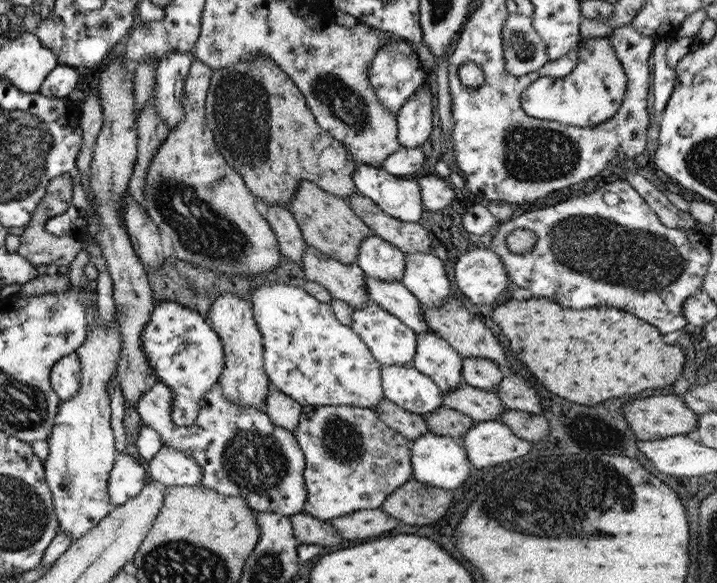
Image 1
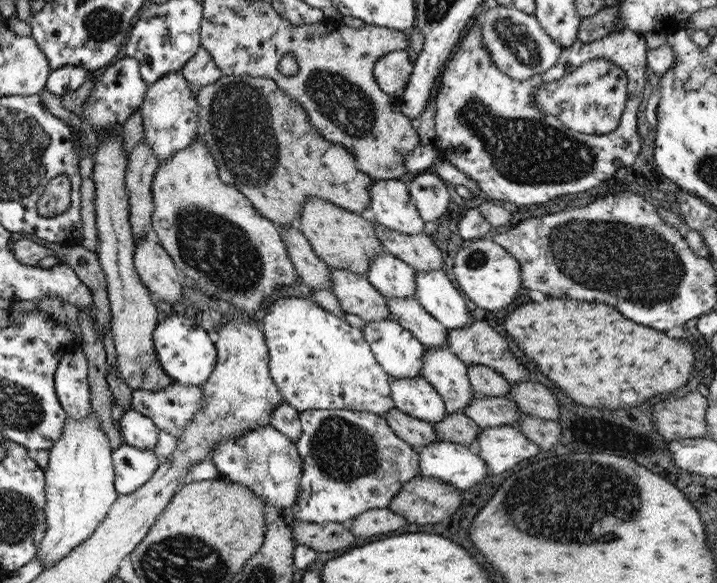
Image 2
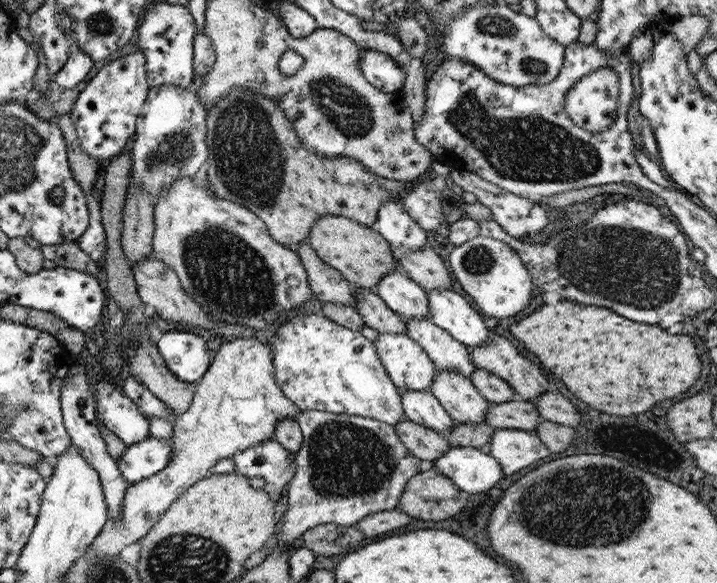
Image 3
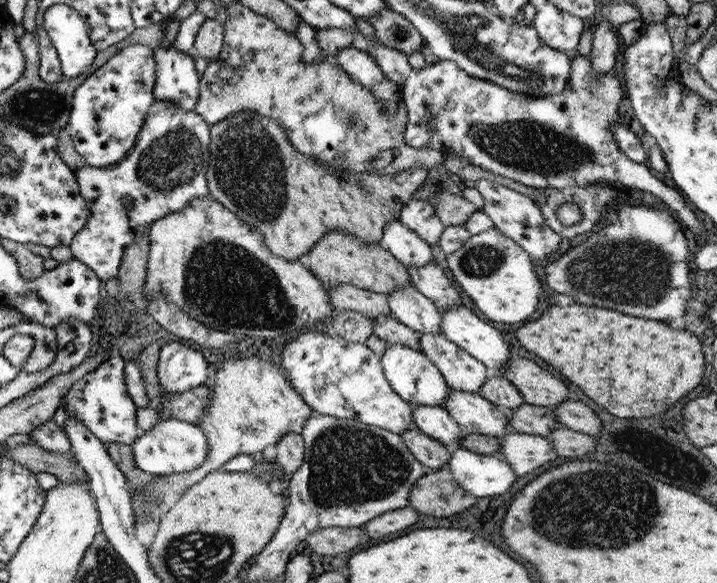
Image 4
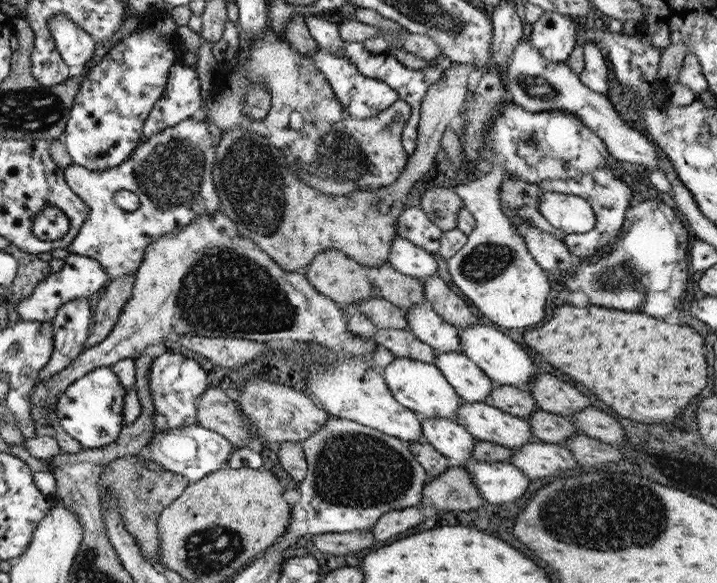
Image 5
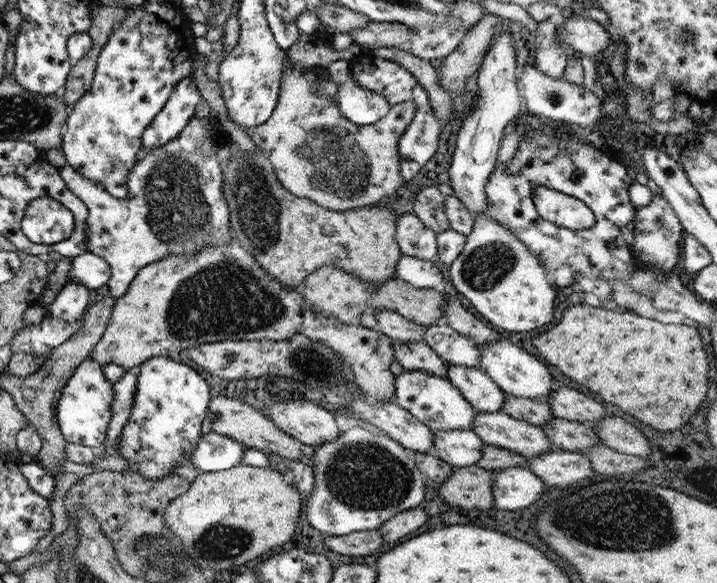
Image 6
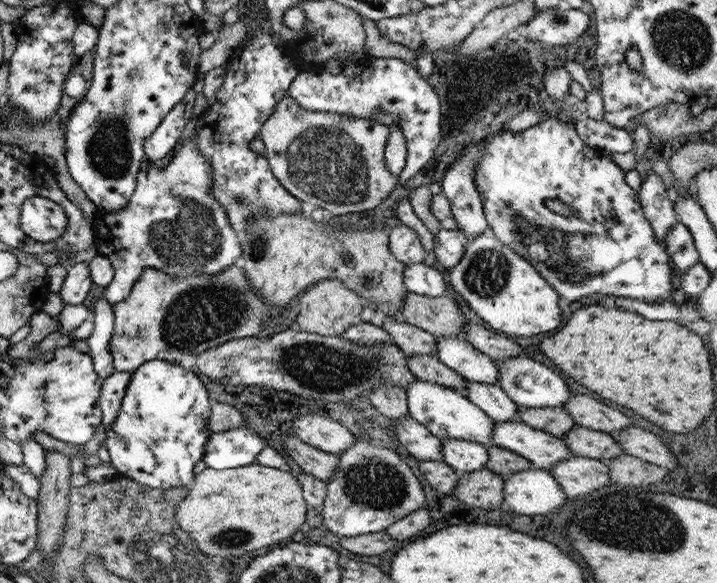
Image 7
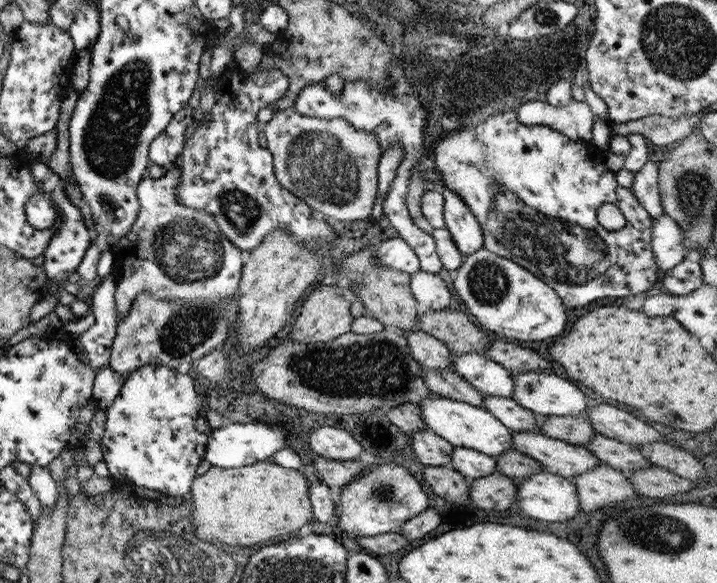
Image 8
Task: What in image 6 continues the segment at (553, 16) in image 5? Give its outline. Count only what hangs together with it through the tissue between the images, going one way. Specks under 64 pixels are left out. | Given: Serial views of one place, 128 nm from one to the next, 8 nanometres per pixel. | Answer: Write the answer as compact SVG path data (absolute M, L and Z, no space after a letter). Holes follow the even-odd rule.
M556 18L537 23L536 33L534 41L536 70L550 80L560 80L565 71L567 58L557 38Z

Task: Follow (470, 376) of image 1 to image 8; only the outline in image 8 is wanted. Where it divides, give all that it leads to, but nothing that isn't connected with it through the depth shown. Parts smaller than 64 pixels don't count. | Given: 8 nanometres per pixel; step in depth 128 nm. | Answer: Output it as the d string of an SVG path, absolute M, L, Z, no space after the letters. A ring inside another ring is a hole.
M538 416L540 433L547 438L563 440L567 444L582 446L591 442L596 432L585 416Z

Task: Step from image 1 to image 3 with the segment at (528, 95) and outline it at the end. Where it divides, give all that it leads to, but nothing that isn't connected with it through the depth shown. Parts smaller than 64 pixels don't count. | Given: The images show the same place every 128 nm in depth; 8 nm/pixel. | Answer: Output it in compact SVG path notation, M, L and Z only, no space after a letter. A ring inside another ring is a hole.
M603 66L571 86L563 98L569 119L585 131L607 129L615 121L617 86L613 68Z

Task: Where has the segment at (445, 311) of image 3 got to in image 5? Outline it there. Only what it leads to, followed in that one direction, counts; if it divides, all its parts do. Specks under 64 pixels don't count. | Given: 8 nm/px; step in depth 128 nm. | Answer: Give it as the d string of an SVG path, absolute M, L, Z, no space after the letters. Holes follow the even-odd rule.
M472 325L457 329L457 337L461 343L461 352L481 368L481 370L498 386L515 386L525 389L526 385L535 378L535 365L531 362L531 354L521 350L515 342L511 342L505 334L497 332L495 328Z

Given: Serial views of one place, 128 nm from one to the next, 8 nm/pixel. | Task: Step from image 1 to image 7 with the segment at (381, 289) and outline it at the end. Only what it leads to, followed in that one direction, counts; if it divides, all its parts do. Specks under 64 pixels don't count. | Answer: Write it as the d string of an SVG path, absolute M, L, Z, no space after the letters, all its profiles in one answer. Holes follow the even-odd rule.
M465 380L465 398L494 422L519 421L517 405L501 391L498 384Z

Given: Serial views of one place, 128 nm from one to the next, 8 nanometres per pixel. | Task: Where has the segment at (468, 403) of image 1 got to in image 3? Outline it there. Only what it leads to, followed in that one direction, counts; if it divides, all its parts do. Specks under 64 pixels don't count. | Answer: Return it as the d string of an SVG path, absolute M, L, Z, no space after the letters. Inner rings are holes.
M516 399L501 404L488 403L485 424L494 429L513 429L532 432L541 418L530 401Z

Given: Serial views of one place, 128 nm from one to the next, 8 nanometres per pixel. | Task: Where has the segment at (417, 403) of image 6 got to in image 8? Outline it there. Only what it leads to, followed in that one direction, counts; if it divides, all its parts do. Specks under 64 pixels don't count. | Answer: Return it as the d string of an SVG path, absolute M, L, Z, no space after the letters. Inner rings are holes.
M431 392L430 396L419 405L419 409L421 409L419 416L423 419L426 428L445 439L451 446L469 448L491 457L501 456L503 452L513 449L511 431L485 409L459 402L459 400L442 398Z

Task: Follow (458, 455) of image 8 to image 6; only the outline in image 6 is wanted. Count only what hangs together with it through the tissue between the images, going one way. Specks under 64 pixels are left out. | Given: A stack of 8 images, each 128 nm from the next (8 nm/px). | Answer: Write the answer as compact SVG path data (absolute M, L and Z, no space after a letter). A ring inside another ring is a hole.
M437 430L432 432L437 456L453 468L475 465L481 456L481 442L472 430Z

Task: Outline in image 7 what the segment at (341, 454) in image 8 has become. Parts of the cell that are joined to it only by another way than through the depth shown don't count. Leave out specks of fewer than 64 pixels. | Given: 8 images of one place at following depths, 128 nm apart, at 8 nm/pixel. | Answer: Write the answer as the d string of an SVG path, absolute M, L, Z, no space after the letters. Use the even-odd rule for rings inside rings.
M320 413L299 415L293 419L291 426L291 432L295 433L301 442L336 457L343 450L347 450L355 439L337 419L332 420Z

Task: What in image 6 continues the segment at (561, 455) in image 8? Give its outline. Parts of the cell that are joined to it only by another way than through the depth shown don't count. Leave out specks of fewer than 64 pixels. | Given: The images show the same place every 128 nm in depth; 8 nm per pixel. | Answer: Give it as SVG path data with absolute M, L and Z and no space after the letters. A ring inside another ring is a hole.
M500 410L475 411L471 430L479 437L482 445L508 449L527 459L555 449L541 427L511 418Z

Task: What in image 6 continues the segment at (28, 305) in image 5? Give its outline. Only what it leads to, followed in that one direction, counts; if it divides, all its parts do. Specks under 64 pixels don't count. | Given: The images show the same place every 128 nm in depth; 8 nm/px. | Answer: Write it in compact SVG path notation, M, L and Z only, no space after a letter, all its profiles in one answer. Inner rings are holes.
M86 250L73 258L67 277L71 277L87 289L102 292L110 277L110 271L103 258Z

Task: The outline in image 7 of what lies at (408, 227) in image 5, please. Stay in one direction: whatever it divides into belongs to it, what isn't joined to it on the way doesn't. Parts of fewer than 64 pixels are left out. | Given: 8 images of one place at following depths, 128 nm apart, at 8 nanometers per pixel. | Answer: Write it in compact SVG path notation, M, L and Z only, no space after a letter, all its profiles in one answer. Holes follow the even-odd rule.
M399 224L388 230L387 244L392 256L404 267L422 263L424 259L425 250L421 248L419 238L405 224Z

